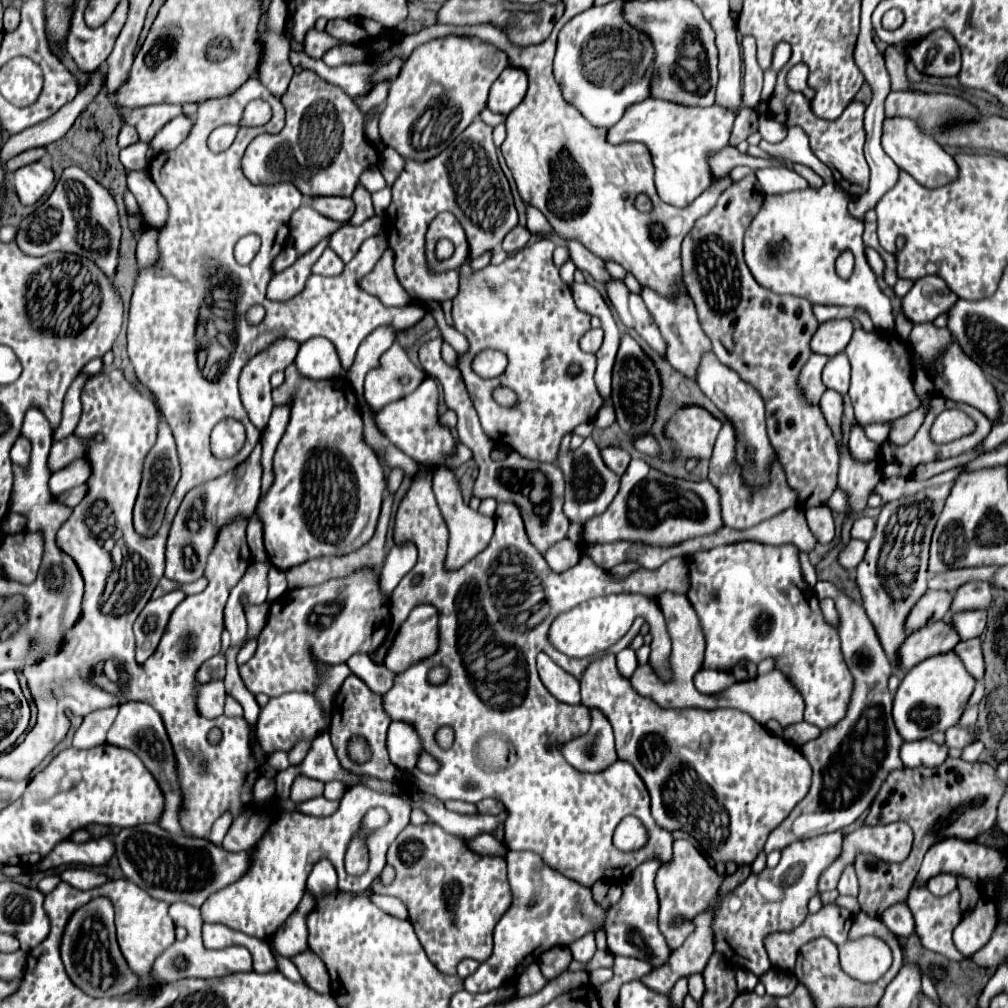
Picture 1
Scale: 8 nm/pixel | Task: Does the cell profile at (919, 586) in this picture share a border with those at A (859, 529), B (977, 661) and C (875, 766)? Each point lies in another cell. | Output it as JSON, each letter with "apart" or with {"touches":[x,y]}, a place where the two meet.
{"A":{"touches":[874,529]},"B":"apart","C":{"touches":[877,635]}}

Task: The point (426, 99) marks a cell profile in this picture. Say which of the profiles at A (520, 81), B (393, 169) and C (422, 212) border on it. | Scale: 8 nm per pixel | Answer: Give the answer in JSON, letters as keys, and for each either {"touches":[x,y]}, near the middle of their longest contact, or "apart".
{"A":{"touches":[493,83]},"B":{"touches":[395,151]},"C":{"touches":[444,149]}}

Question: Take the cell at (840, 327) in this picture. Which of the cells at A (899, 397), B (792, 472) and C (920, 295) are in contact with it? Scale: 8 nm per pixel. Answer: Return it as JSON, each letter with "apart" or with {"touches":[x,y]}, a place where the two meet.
{"A":{"touches":[850,339]},"B":{"touches":[811,339]},"C":"apart"}

